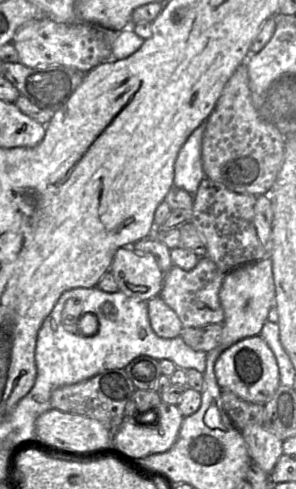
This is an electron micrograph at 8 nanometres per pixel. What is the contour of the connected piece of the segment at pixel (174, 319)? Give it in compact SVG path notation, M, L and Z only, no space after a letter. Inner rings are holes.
M160 296L149 299L147 305L151 327L159 337L169 339L180 336L184 328L181 321Z

